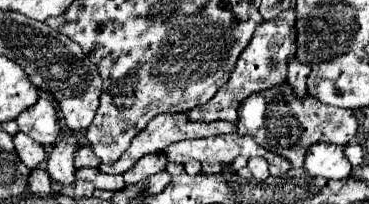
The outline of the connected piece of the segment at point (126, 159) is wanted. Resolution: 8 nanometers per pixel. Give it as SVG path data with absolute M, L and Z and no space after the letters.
M185 112L161 114L161 116L153 118L137 138L133 138L129 150L125 150L125 154L119 158L119 162L115 162L115 164L101 164L99 168L103 172L109 172L109 174L123 174L123 172L127 172L127 168L133 168L141 156L145 156L145 154L159 154L173 142L181 142L181 140L189 140L189 138L207 138L207 136L219 136L219 134L233 134L233 132L237 132L237 126L229 124L225 120L193 122L193 120L187 118Z

